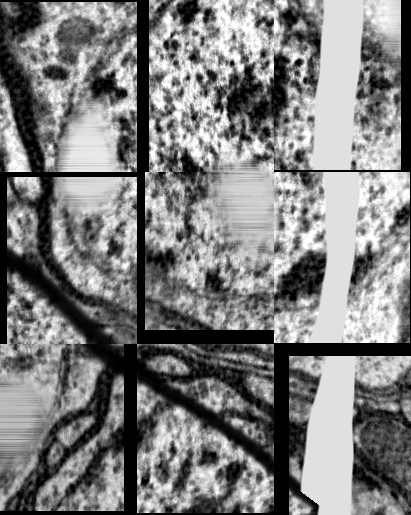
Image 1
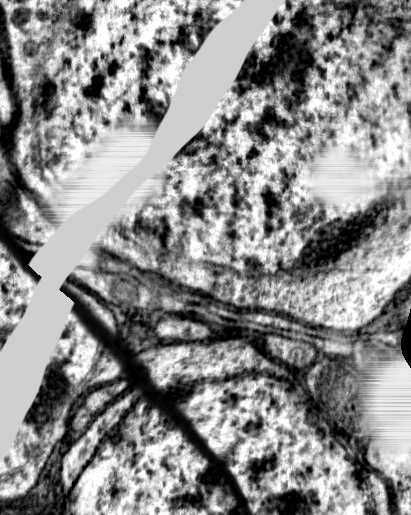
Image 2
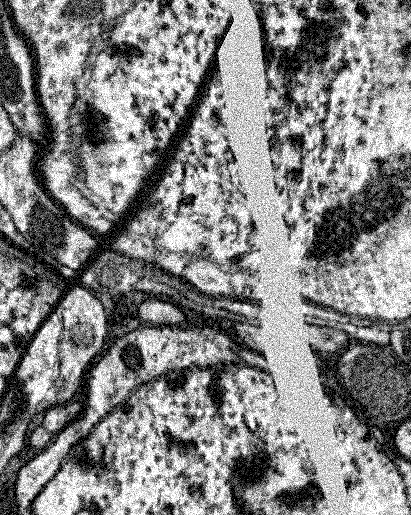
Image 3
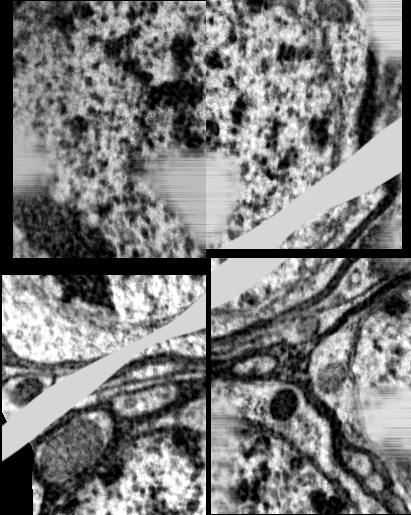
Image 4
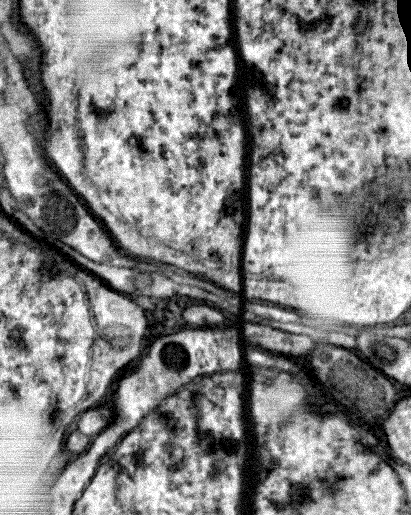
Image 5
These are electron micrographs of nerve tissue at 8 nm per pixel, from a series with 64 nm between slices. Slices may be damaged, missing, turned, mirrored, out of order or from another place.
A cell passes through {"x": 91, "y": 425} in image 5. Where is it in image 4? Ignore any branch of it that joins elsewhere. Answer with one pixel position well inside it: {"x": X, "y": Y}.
{"x": 359, "y": 463}

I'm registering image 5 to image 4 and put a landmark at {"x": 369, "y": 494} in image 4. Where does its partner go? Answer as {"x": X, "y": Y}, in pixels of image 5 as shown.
{"x": 83, "y": 452}

